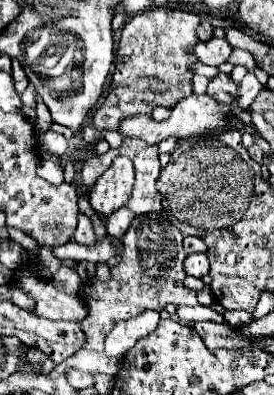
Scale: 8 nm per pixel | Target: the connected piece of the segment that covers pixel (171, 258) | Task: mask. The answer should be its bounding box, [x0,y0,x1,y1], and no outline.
[78,211,196,351]

